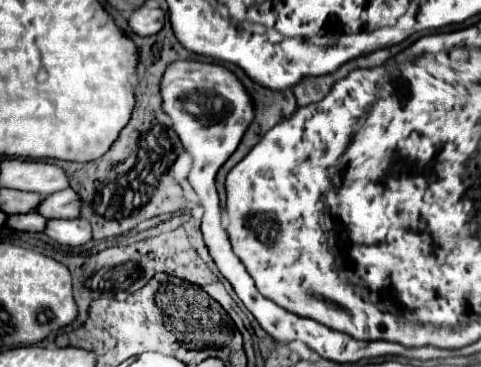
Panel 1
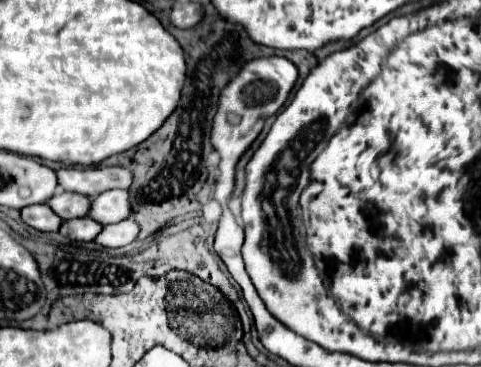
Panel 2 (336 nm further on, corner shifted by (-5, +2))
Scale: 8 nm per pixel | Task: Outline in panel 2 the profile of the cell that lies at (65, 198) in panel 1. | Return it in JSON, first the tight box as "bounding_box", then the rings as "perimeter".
{"bounding_box":[89,189,131,225],"perimeter":[[[111,189],[101,195],[97,195],[91,203],[89,217],[95,221],[109,225],[109,223],[119,223],[123,219],[131,217],[131,203],[129,203],[129,191],[123,189]]]}

